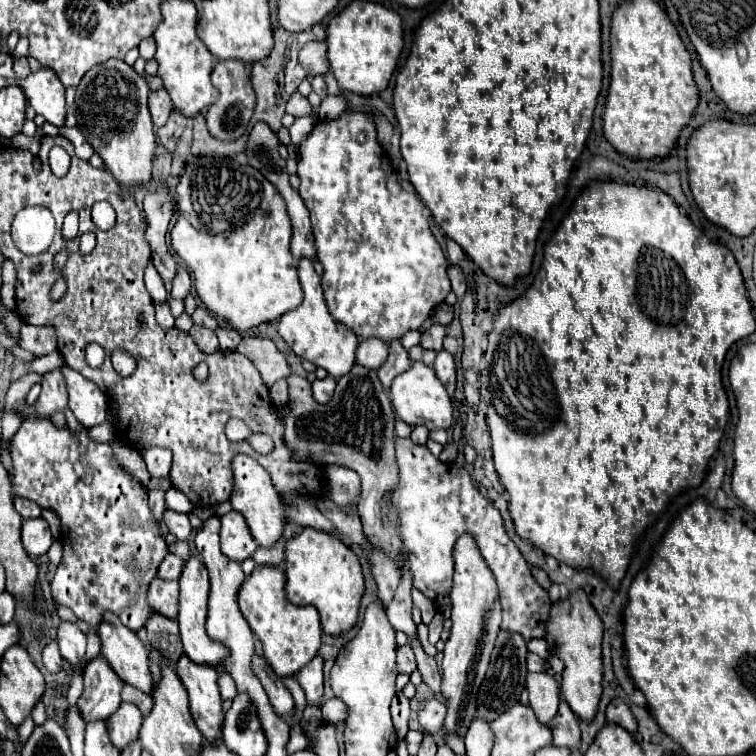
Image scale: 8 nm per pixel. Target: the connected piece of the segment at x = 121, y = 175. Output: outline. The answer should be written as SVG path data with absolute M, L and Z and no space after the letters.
M109 59L91 67L77 87L79 111L77 127L93 145L123 187L133 187L151 181L151 161L155 155L155 129L147 107L149 85L143 75L137 75L131 65L121 59Z

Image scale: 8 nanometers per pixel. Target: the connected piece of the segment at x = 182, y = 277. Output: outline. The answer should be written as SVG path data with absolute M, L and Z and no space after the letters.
M179 265L177 267L177 275L173 279L173 289L171 289L171 297L175 299L185 299L185 295L191 291L191 277L189 277L189 271Z

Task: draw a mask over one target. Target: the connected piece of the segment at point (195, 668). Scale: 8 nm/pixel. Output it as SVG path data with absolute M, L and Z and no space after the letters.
M181 657L177 661L177 675L189 693L189 707L197 729L203 733L207 745L217 745L221 741L221 725L225 719L221 709L223 699L217 687L217 671Z

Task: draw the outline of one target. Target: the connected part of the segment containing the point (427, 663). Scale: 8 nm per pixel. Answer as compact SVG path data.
M409 643L409 645L413 647L413 653L417 657L417 663L419 663L417 669L421 671L423 681L429 685L429 689L433 691L433 695L437 695L437 699L443 701L443 695L439 693L439 689L441 689L441 675L439 675L439 669L437 669L435 659L429 657L429 655L425 655L423 647L415 647L415 643Z

